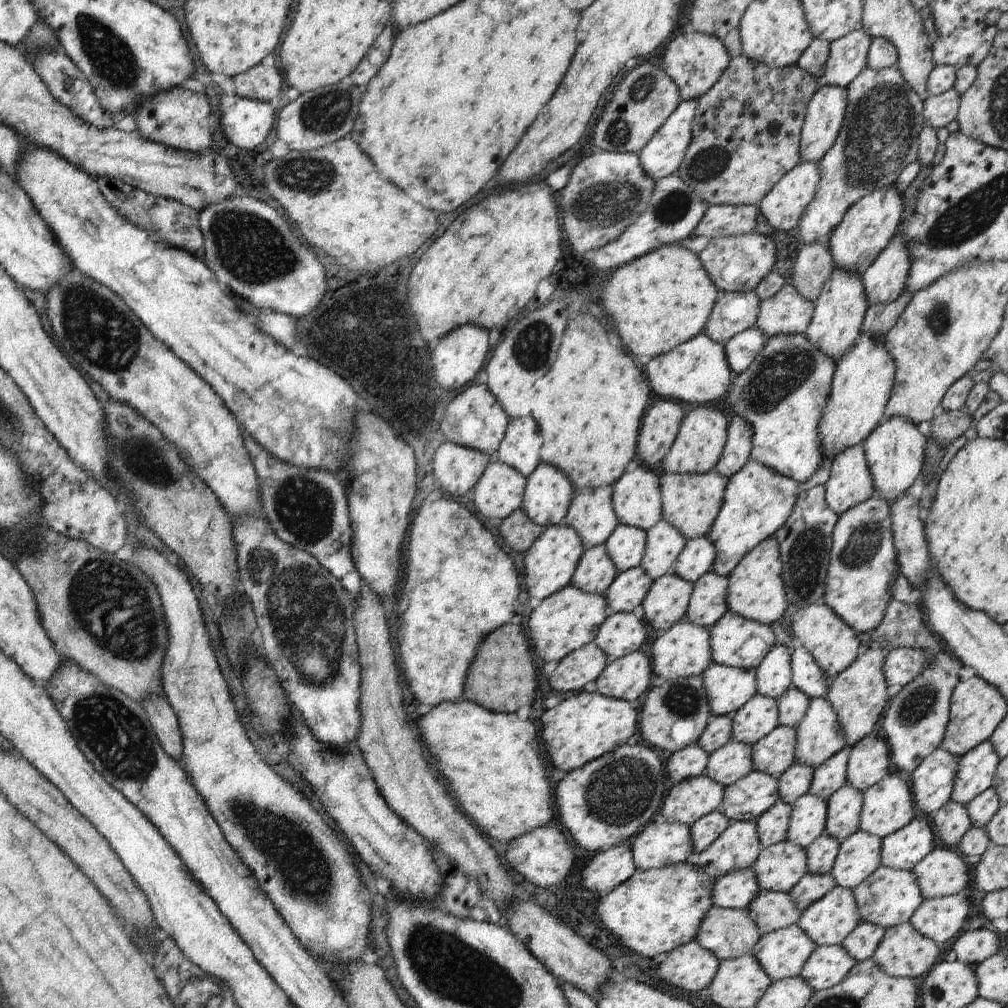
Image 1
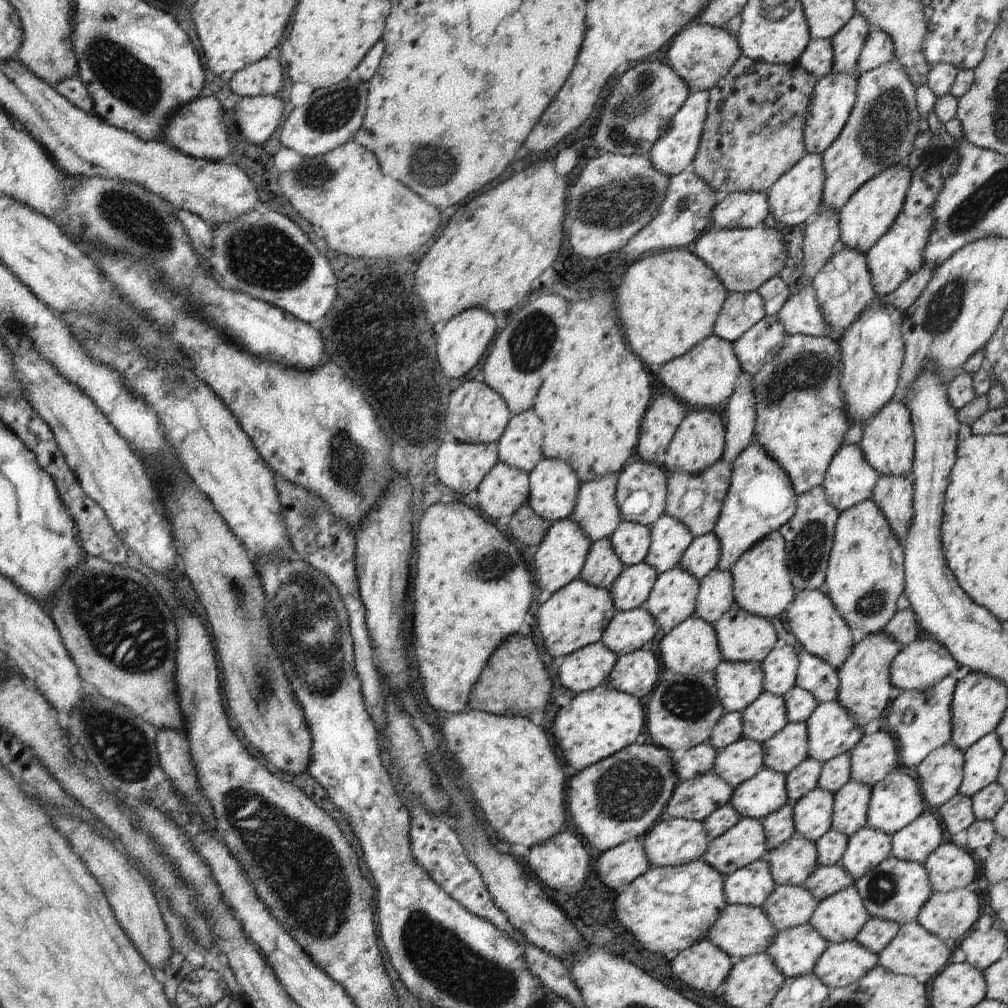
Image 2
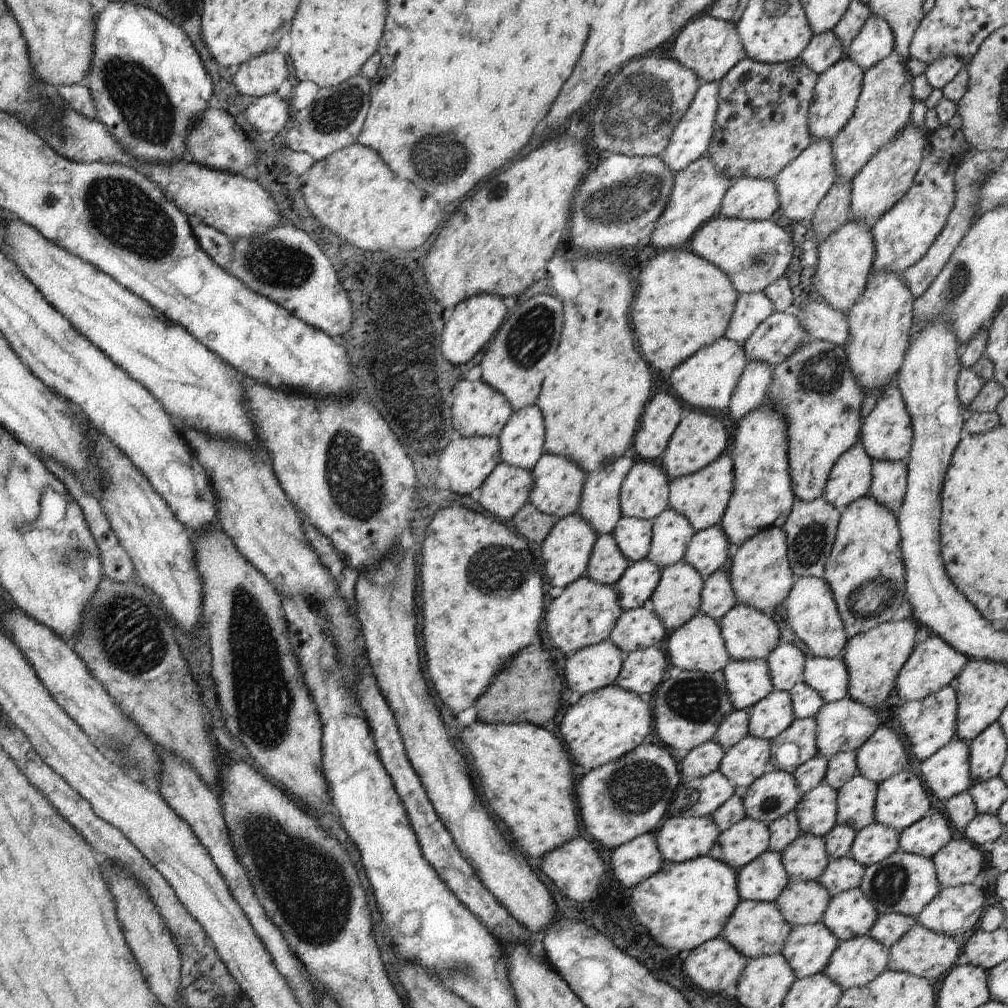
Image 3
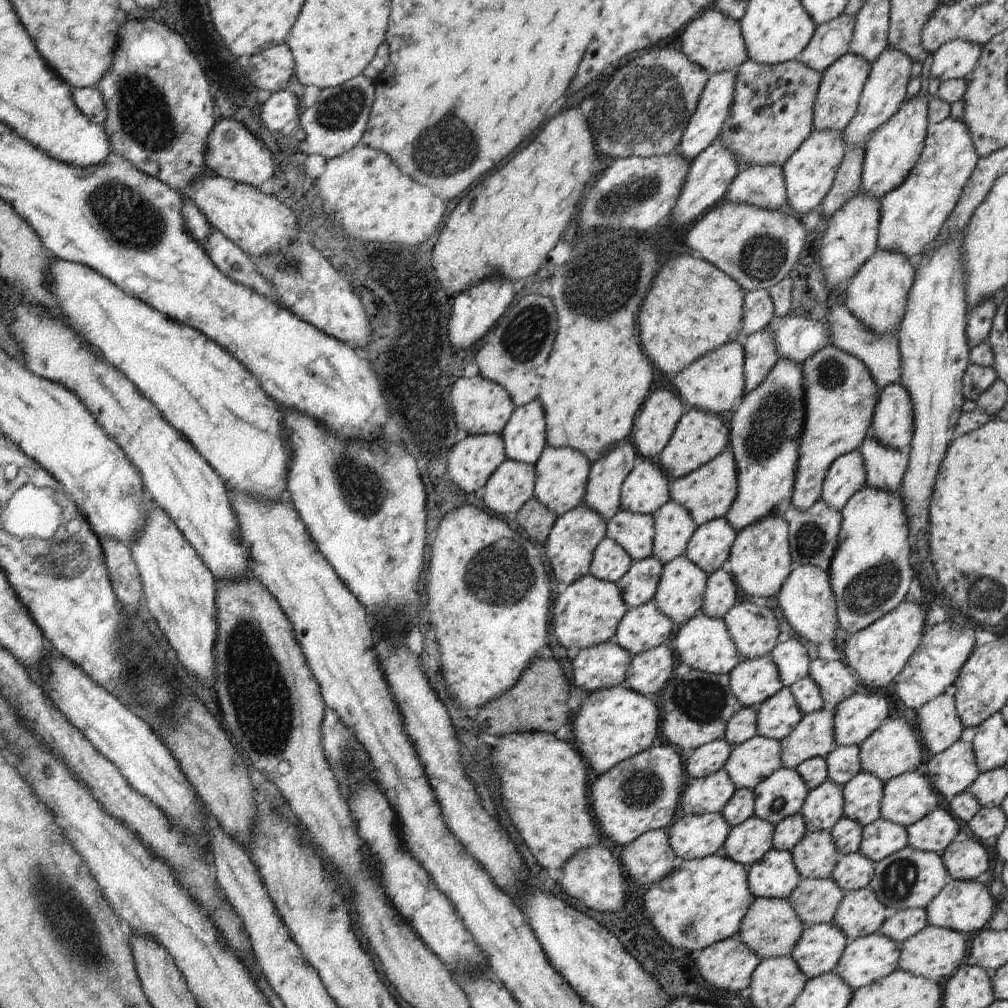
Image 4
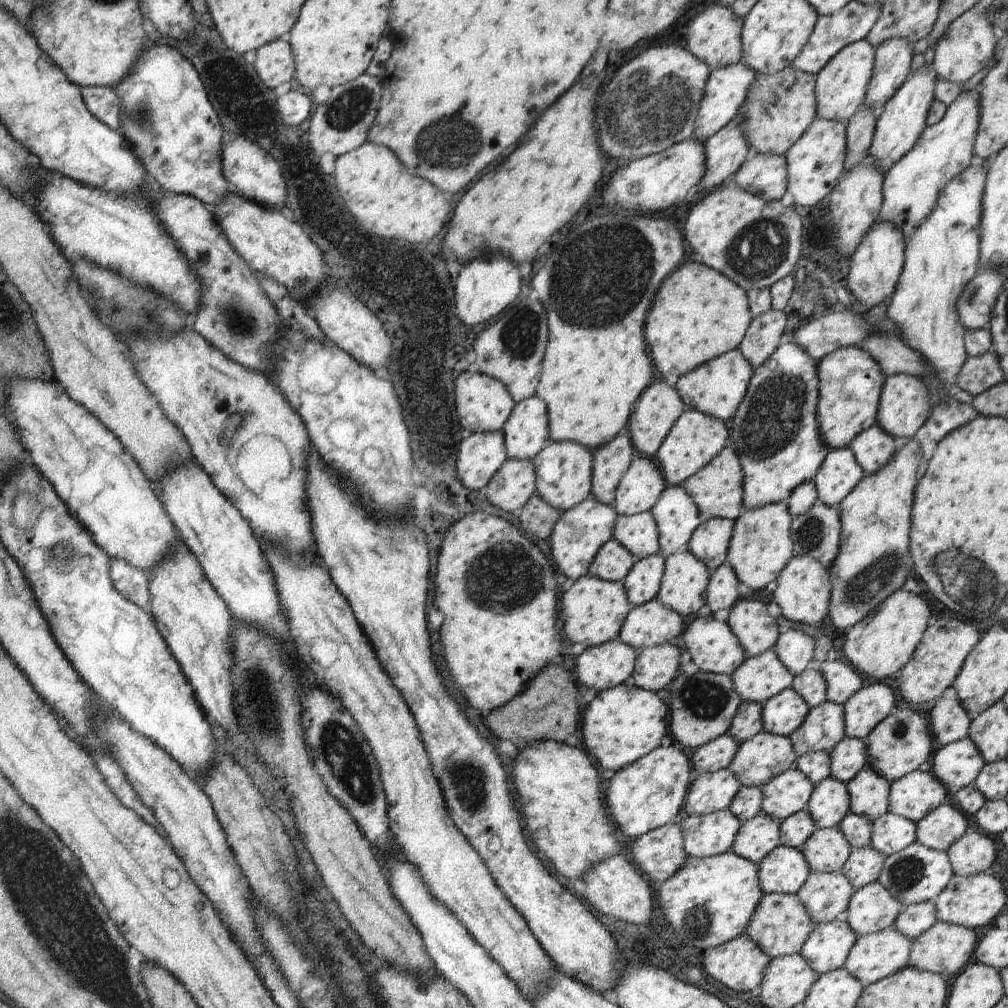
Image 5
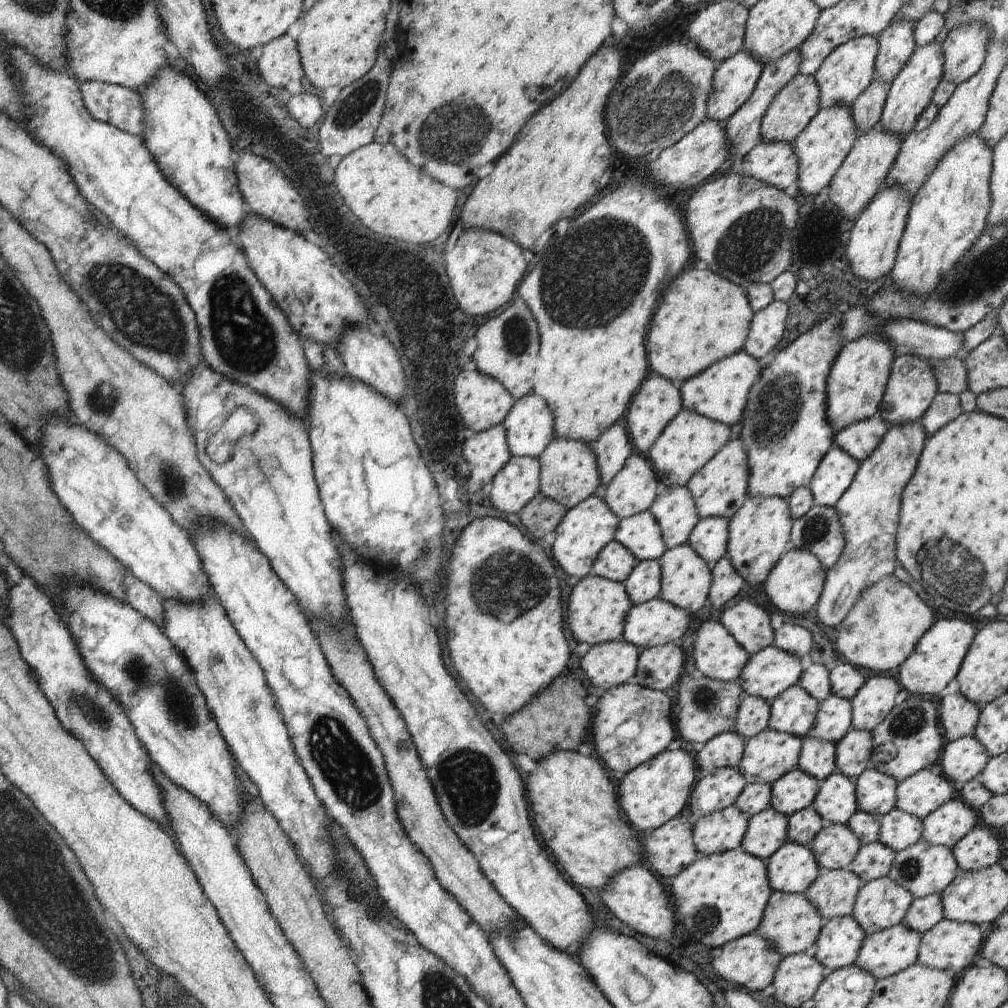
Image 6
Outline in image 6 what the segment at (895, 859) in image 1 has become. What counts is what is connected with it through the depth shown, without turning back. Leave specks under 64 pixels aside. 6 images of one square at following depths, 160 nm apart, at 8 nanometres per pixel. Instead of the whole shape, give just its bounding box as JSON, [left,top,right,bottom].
[922,800,976,848]

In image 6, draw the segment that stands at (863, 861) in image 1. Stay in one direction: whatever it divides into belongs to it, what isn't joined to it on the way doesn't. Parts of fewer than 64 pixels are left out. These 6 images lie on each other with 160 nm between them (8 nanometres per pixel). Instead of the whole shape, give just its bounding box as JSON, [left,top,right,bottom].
[878,809,923,851]

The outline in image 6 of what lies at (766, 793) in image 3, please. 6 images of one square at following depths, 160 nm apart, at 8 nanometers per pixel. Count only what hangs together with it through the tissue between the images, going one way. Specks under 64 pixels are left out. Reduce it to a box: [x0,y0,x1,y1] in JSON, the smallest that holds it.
[769,768,819,817]

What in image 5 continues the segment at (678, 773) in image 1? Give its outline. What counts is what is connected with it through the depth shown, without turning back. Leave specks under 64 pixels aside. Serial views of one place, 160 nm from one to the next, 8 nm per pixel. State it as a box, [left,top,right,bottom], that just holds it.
[692,735,740,773]

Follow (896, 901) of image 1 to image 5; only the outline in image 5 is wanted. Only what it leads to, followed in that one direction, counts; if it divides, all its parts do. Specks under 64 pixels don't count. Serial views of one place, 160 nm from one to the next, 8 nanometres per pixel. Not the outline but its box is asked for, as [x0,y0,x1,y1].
[877,840,954,905]

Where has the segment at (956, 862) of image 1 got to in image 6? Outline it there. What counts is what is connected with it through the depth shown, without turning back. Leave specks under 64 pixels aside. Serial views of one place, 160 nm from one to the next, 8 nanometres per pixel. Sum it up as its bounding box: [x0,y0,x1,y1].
[951,826,1000,872]

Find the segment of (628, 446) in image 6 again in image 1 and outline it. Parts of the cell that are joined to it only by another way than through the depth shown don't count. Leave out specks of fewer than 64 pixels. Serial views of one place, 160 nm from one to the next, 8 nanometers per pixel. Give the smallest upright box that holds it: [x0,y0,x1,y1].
[563,486,619,549]

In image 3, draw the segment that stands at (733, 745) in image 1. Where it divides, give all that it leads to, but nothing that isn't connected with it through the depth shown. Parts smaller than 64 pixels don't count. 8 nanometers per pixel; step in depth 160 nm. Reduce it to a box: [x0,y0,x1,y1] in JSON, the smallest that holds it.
[719,735,776,790]

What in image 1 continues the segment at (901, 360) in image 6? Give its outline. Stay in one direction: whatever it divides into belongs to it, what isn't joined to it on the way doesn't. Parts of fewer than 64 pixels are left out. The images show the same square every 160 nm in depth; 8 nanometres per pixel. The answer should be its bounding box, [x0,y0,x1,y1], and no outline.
[861,416,928,504]

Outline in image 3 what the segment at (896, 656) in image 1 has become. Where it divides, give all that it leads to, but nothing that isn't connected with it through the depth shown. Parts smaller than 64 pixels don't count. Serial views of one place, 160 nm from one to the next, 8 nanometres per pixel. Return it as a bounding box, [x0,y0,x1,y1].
[895,635,968,701]

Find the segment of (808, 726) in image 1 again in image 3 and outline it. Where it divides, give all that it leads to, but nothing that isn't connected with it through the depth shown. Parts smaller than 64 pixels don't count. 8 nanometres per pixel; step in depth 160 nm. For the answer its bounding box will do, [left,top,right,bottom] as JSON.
[814,696,880,758]

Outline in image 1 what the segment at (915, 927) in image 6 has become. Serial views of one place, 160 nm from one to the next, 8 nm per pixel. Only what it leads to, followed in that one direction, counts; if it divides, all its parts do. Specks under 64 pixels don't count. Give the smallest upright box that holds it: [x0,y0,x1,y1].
[841,921,885,962]

